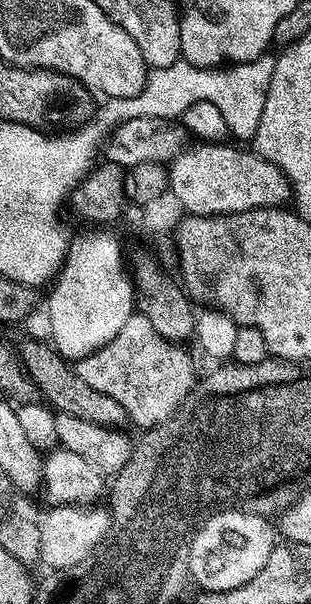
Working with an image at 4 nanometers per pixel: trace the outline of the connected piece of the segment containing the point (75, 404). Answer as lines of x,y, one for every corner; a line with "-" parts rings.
31,339
21,347
23,368
27,370
27,376
37,385
40,396
56,412
64,411
69,417
81,417
81,421
93,421
104,425
119,425
127,419
125,409
113,401
113,397
105,397
105,393
97,393
97,389
91,388
86,381
75,372
74,366
64,359
50,342
38,343

